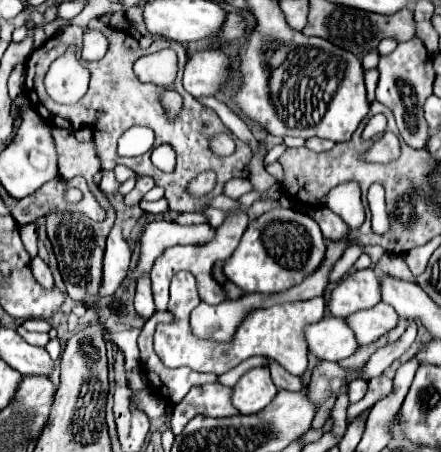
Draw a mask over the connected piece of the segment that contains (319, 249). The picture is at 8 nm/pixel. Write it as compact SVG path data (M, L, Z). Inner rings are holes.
M272 209L248 223L240 245L224 263L224 275L244 293L280 293L316 271L324 251L324 237L312 217L294 209Z

